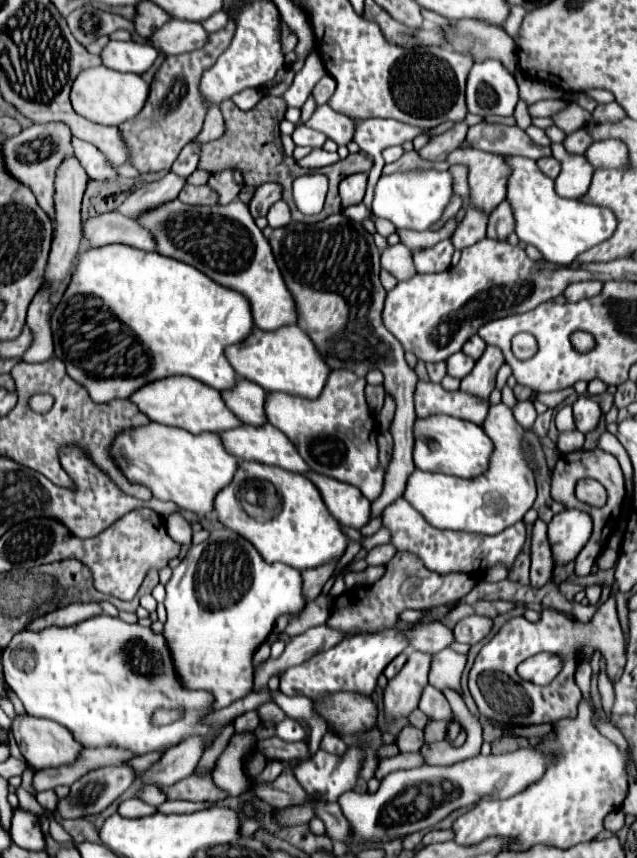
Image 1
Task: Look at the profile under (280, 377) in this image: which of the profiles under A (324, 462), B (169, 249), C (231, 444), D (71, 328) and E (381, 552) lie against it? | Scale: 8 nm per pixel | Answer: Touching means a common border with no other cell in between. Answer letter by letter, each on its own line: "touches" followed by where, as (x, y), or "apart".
A: touches (299, 395)
B: touches (273, 330)
C: apart
D: touches (229, 346)
E: apart

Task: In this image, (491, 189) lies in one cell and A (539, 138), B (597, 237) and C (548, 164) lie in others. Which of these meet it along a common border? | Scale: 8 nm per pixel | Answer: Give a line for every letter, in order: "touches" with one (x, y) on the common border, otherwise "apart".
A: apart
B: touches (507, 177)
C: apart

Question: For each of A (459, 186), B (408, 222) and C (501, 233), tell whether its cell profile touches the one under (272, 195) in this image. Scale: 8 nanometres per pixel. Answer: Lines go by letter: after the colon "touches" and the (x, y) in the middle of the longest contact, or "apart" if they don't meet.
A: apart
B: apart
C: apart

